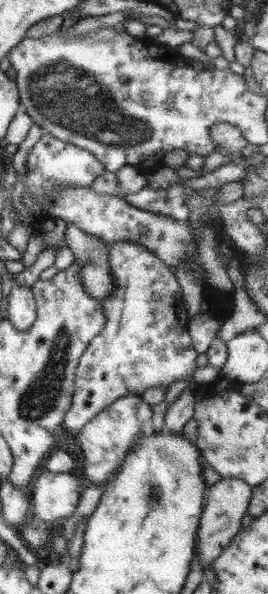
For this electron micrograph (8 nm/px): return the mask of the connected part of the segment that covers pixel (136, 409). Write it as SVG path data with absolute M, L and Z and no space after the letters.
M128 393L88 421L77 435L84 454L83 469L87 484L104 485L112 479L112 471L122 465L126 454L139 439L138 431L150 419L152 419L151 405L146 404L141 396Z

